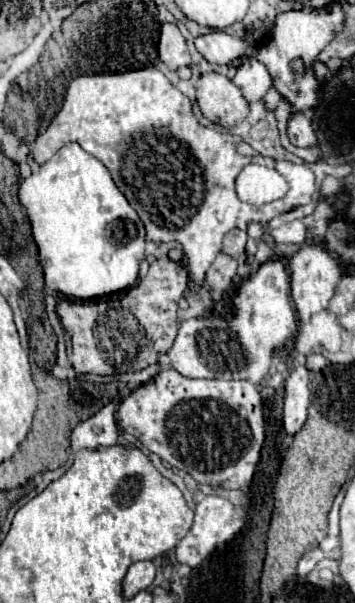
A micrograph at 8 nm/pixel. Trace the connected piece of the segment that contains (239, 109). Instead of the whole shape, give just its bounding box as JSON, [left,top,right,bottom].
[196,73,248,129]

